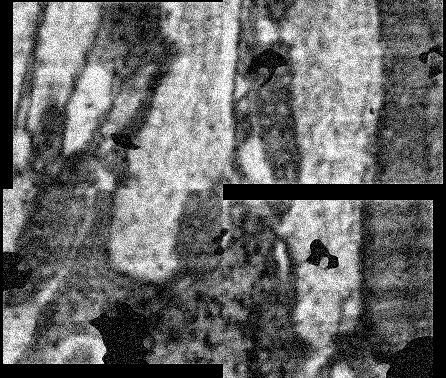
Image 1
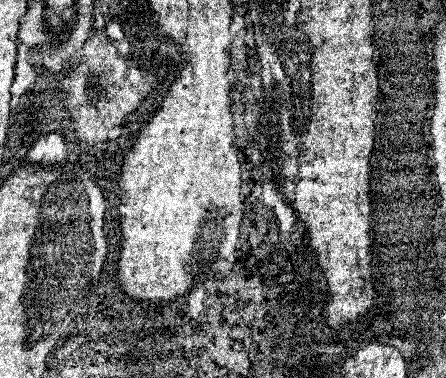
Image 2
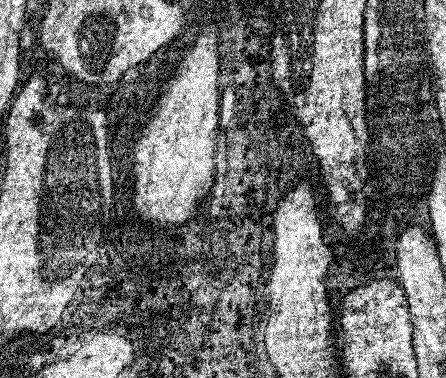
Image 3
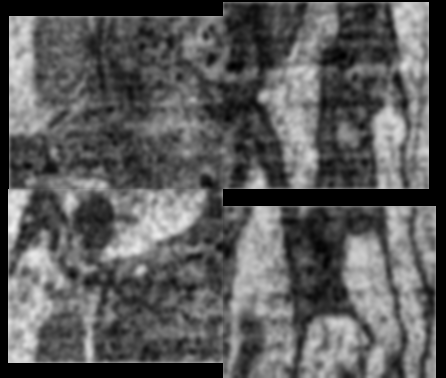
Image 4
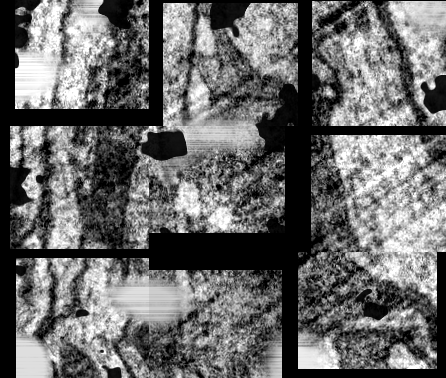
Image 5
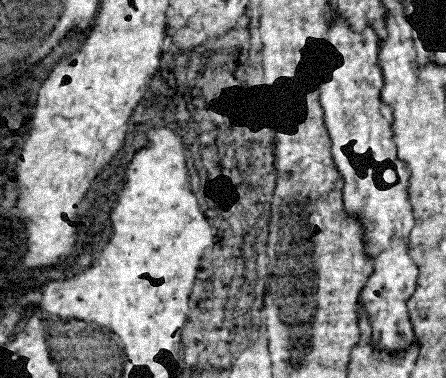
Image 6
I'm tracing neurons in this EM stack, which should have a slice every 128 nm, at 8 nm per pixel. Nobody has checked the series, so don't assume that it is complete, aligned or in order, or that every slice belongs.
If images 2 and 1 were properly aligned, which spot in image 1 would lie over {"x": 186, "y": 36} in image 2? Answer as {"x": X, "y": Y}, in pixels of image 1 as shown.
{"x": 209, "y": 9}

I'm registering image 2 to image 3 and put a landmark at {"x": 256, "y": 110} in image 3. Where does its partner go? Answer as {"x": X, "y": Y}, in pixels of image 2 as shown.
{"x": 255, "y": 150}

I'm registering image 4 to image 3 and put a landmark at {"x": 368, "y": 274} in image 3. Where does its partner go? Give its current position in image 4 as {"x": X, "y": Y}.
{"x": 326, "y": 331}

